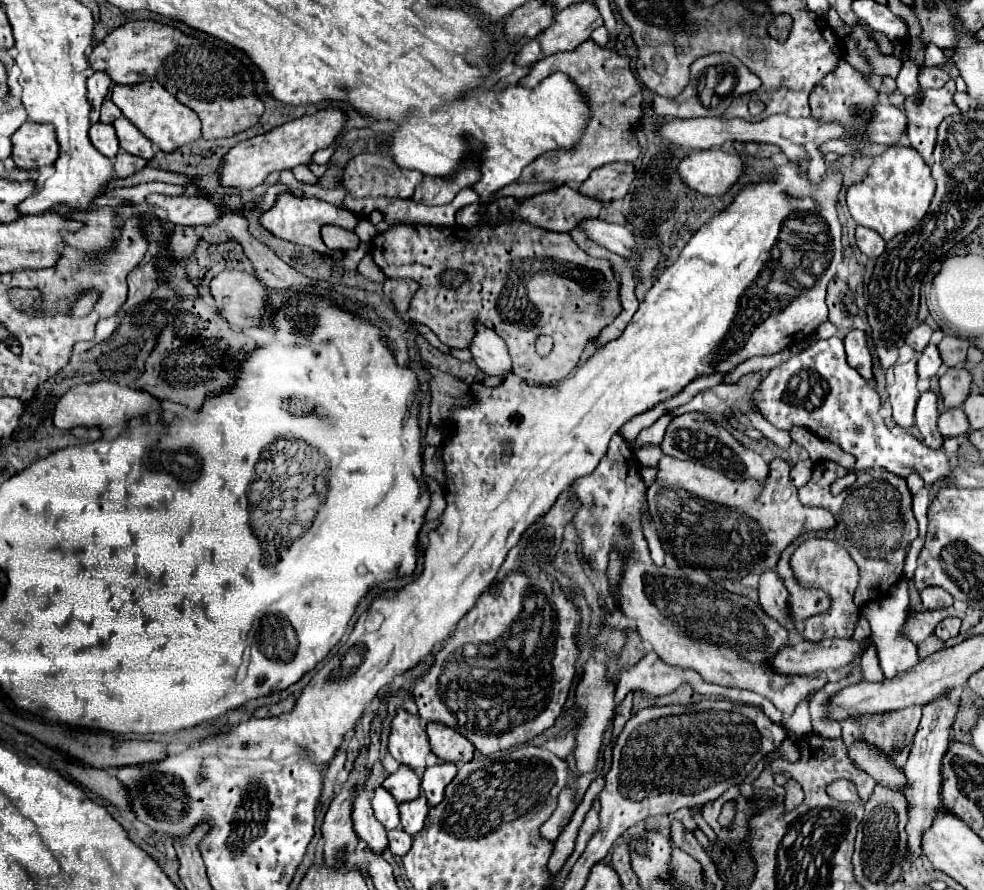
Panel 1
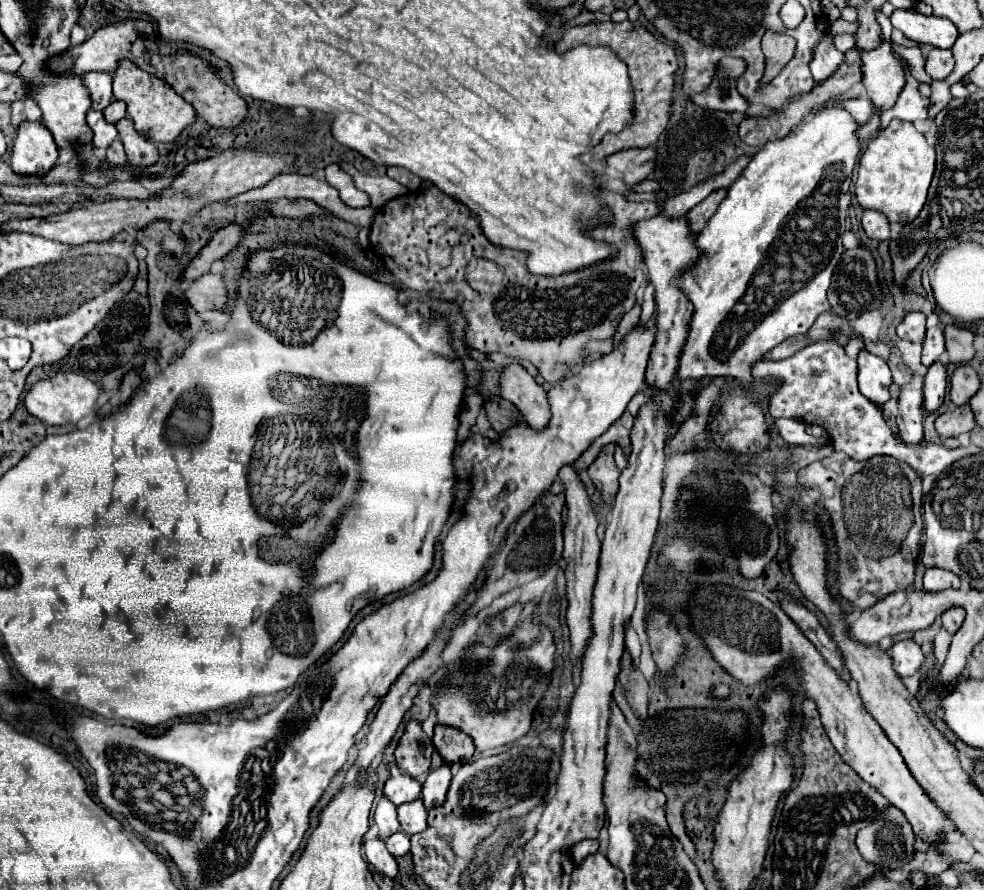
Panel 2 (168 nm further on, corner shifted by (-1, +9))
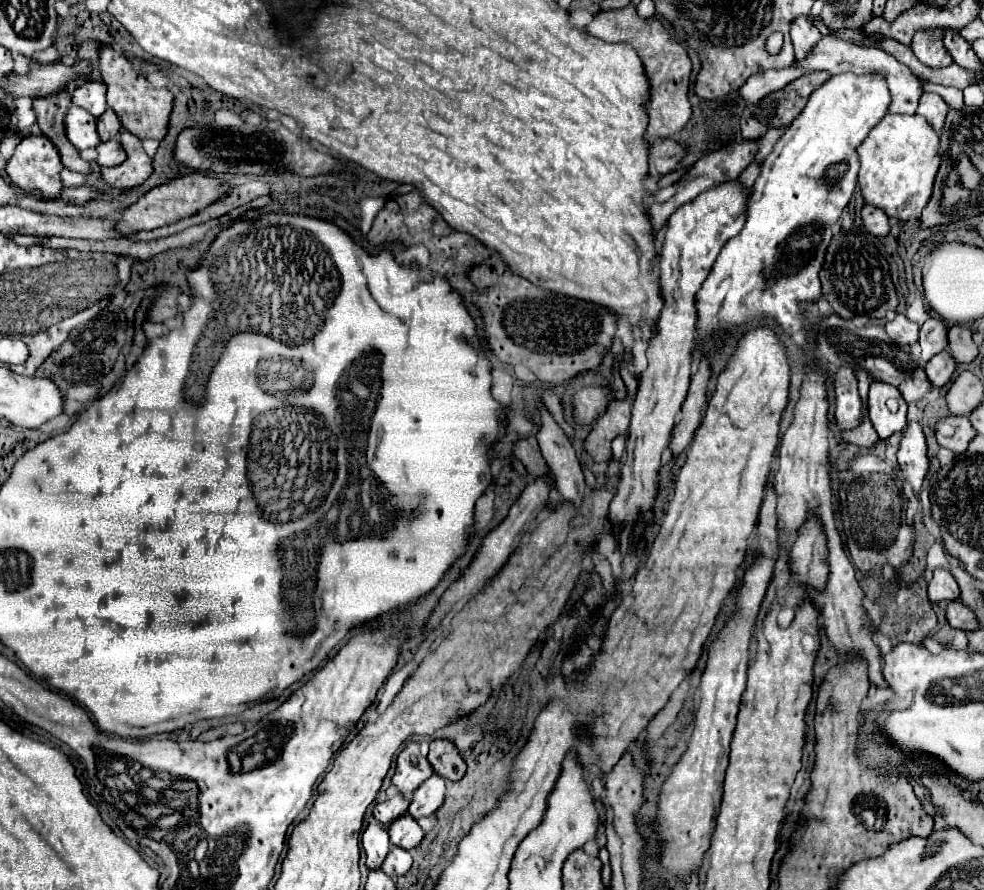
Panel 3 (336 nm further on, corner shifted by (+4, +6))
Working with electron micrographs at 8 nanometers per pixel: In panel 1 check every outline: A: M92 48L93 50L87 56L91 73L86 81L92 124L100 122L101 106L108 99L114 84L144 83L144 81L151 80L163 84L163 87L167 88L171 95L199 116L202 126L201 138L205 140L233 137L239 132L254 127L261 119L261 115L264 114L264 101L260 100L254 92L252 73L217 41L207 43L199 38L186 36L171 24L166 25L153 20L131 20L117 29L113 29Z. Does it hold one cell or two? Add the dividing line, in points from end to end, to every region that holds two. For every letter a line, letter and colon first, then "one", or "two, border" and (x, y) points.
A: two, border (91, 72), (101, 70), (113, 84)

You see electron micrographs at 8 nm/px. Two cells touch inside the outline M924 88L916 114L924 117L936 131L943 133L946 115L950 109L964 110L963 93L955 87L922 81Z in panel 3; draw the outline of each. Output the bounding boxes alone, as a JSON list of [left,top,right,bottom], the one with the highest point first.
[[922,81,966,111],[916,92,950,133]]

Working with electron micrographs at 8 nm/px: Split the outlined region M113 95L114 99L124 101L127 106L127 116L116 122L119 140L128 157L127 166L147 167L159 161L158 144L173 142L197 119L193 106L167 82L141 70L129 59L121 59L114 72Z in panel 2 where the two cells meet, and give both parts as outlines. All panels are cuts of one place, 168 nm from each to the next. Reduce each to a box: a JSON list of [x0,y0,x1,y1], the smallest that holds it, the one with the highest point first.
[[113,59,197,144],[116,115,159,167]]

